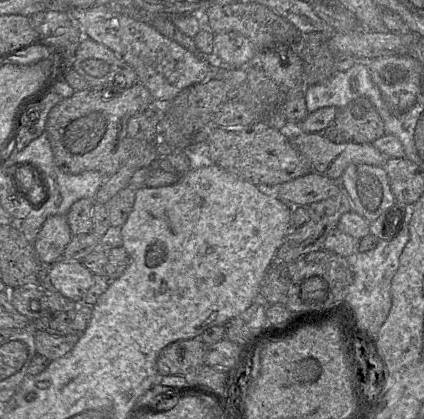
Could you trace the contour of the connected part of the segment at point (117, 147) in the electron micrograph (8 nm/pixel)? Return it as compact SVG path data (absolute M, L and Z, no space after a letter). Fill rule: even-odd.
M137 82L130 88L127 89L112 89L113 86L88 86L84 90L75 91L71 97L63 98L58 104L56 104L48 114L48 119L45 125L45 131L52 149L54 162L56 166L63 172L68 174L80 174L86 171L96 171L103 177L111 177L114 175L122 164L125 162L129 155L129 136L127 133L128 120L142 113L146 108L154 101L149 90L140 82Z

